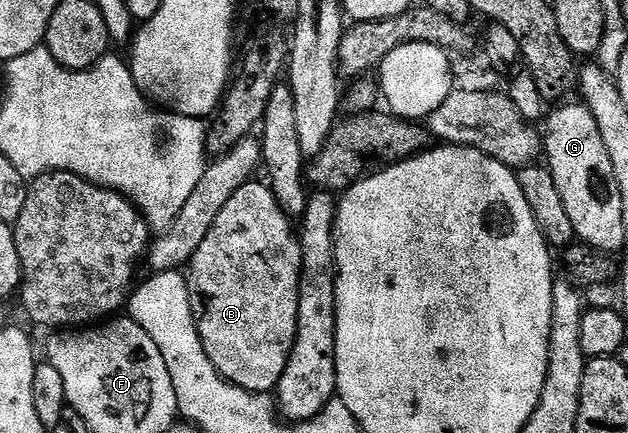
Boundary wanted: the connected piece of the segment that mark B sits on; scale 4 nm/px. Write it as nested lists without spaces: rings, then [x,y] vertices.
[[[251,180],[245,182],[240,188],[236,188],[232,200],[228,200],[228,204],[224,204],[220,216],[216,216],[216,224],[212,224],[208,236],[204,236],[204,244],[200,244],[200,248],[196,248],[195,254],[190,258],[186,283],[190,293],[194,323],[198,329],[202,347],[204,352],[208,352],[208,360],[212,360],[216,372],[220,372],[220,376],[224,376],[232,384],[250,390],[253,394],[270,394],[277,387],[280,376],[284,376],[284,368],[288,364],[296,340],[298,293],[300,292],[300,272],[302,271],[302,243],[296,233],[295,223],[276,204],[276,196],[270,191],[269,185],[265,181],[258,181]]]

